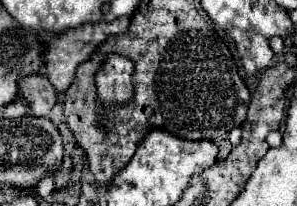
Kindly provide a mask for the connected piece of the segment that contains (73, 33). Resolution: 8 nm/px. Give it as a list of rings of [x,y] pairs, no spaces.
[[[122,16],[122,18],[116,18],[112,22],[98,22],[98,24],[86,24],[86,26],[78,26],[74,30],[68,30],[56,38],[50,38],[46,42],[46,76],[48,80],[52,82],[52,86],[56,86],[58,92],[64,92],[70,88],[70,84],[74,82],[74,74],[78,70],[78,66],[82,62],[86,62],[90,58],[90,54],[100,46],[104,44],[110,36],[118,36],[122,32],[128,30],[128,24],[130,24],[130,16]]]

